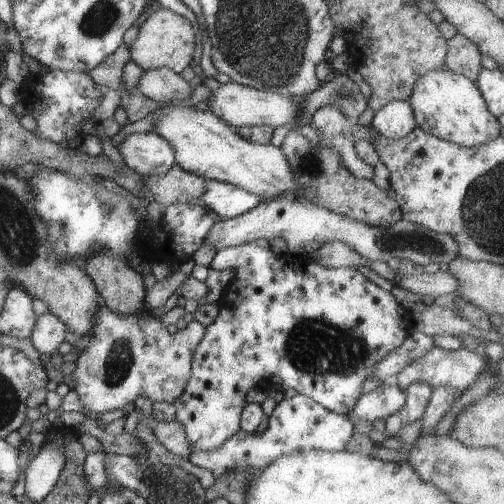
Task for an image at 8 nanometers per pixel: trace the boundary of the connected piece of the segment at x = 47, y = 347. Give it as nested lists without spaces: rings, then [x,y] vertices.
[[[46,312],[36,318],[34,330],[28,338],[38,352],[50,354],[58,351],[60,344],[65,342],[68,331],[67,324],[50,312]]]

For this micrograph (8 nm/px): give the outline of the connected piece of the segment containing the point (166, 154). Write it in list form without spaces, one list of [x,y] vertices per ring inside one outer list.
[[[153,132],[120,136],[115,147],[125,165],[143,176],[164,176],[176,165],[170,144]]]

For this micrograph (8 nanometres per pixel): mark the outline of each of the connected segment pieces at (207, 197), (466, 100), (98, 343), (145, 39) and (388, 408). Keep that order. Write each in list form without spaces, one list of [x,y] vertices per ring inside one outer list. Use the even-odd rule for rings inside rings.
[[[206,179],[204,194],[200,198],[217,219],[240,216],[263,201],[262,196],[246,192],[243,188],[236,188],[236,186],[209,179]]]
[[[446,68],[428,71],[414,85],[410,102],[417,126],[424,132],[442,140],[465,147],[479,147],[500,136],[502,126],[489,110],[475,82],[468,77],[450,72]],[[427,118],[434,118],[436,124],[430,126]]]
[[[101,303],[100,308],[92,312],[92,328],[88,330],[90,341],[74,362],[76,380],[71,390],[80,396],[77,411],[94,419],[100,413],[132,407],[138,396],[150,398],[153,403],[176,402],[189,383],[192,356],[205,329],[199,321],[191,321],[183,330],[171,334],[162,320],[152,316],[150,311],[124,316]]]
[[[160,7],[141,24],[139,36],[136,36],[136,40],[132,40],[132,46],[129,46],[129,49],[131,60],[144,71],[164,67],[180,74],[184,68],[193,64],[196,30],[194,30],[194,24],[181,14]]]
[[[390,379],[359,397],[347,416],[360,423],[386,419],[395,412],[404,412],[406,398],[407,394],[400,388],[398,380]]]

